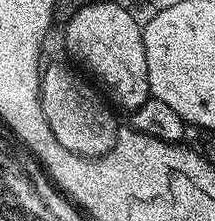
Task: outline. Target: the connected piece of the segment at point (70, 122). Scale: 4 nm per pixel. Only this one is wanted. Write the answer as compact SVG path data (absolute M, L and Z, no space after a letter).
M51 66L48 70L46 67L39 80L39 95L45 120L59 143L69 152L81 154L84 158L97 158L113 148L117 137L116 111L106 101L103 103L99 99L100 91L87 82L82 82L67 66Z

